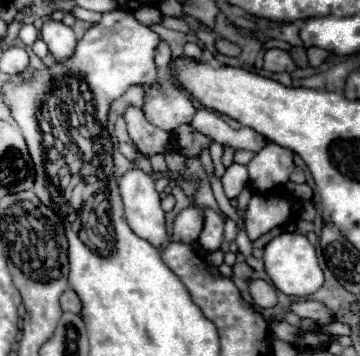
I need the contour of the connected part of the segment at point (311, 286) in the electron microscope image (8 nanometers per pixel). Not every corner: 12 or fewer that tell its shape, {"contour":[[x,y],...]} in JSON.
{"contour":[[297,232],[265,244],[271,282],[305,298],[323,286],[315,246]]}

